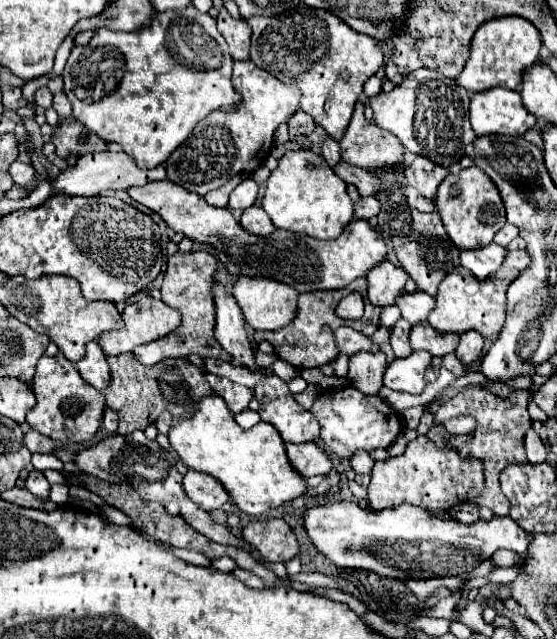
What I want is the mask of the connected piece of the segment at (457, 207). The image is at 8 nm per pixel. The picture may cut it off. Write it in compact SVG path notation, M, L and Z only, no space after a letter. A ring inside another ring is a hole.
M477 166L461 170L459 174L449 174L438 188L435 208L443 220L449 238L459 250L477 250L491 244L493 236L507 222L497 186Z

